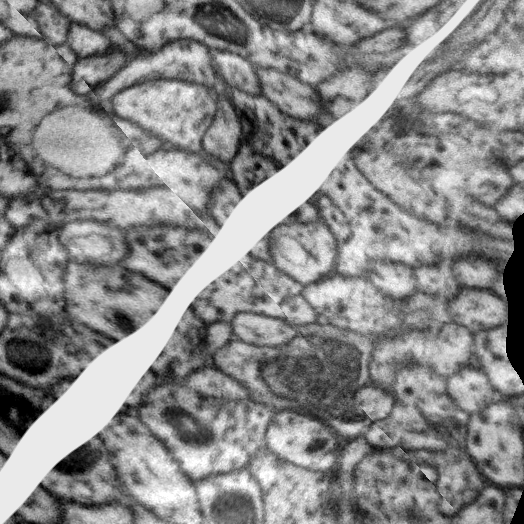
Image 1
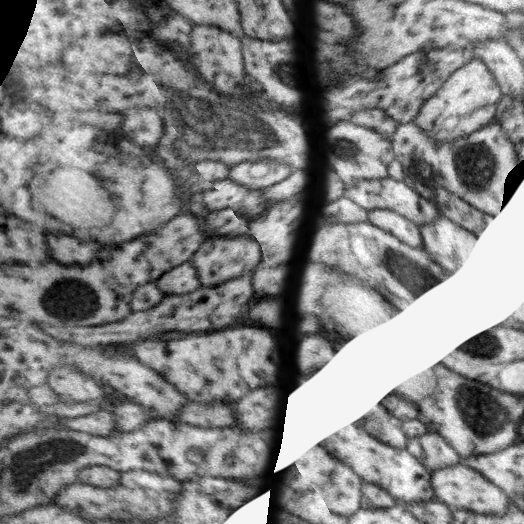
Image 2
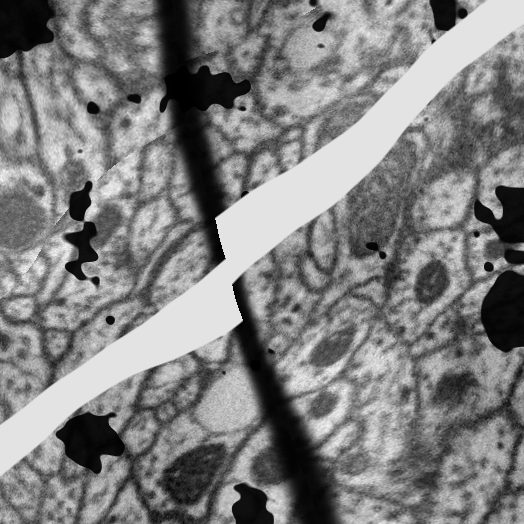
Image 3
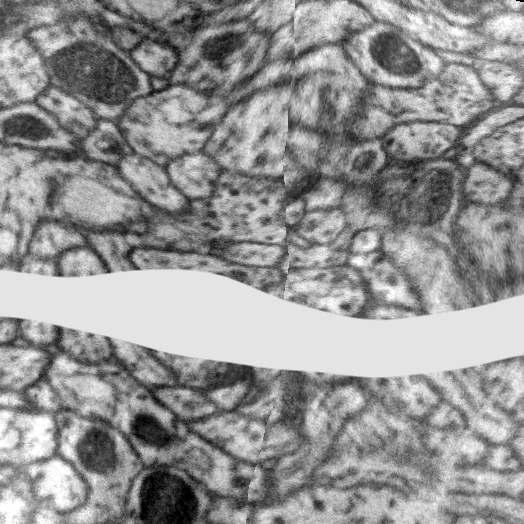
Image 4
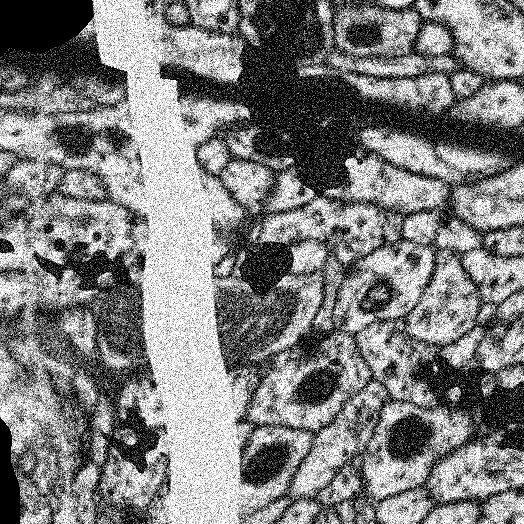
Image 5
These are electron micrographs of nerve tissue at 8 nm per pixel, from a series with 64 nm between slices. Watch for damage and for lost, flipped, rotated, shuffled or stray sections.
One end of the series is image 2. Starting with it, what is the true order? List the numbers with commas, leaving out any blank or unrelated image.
2, 3, 5, 1, 4

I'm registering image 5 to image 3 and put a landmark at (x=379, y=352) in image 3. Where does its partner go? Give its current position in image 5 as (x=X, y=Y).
(x=378, y=347)

